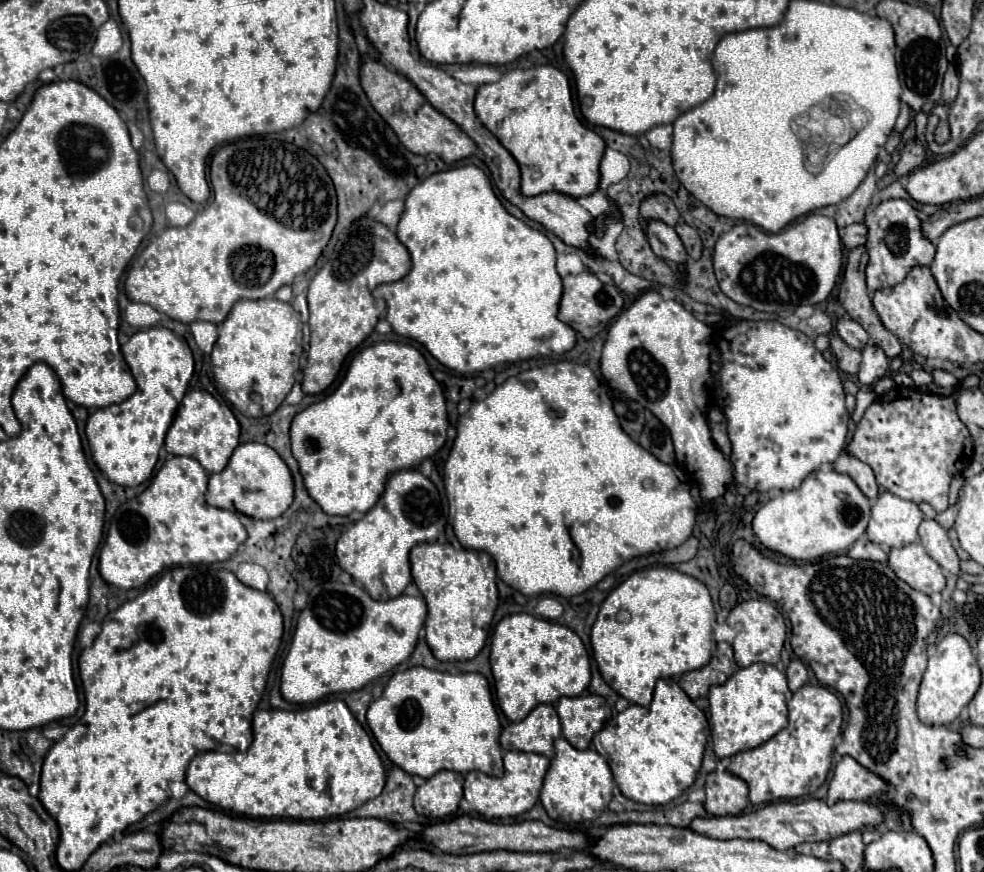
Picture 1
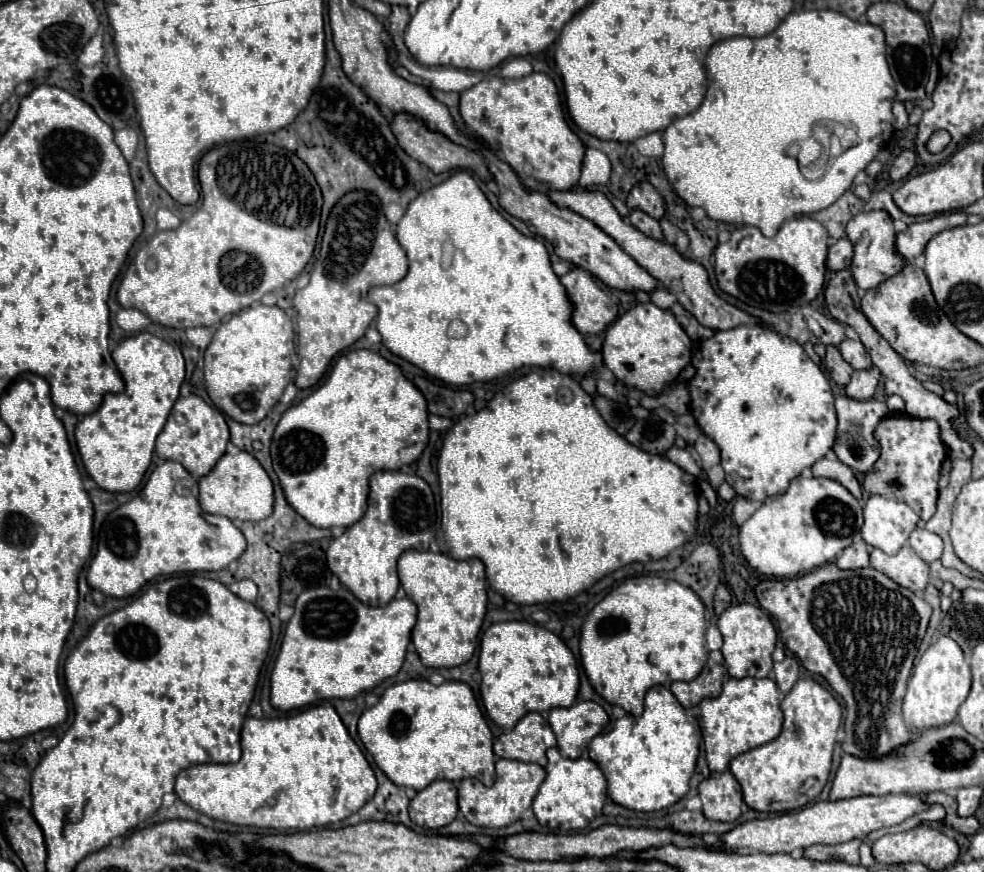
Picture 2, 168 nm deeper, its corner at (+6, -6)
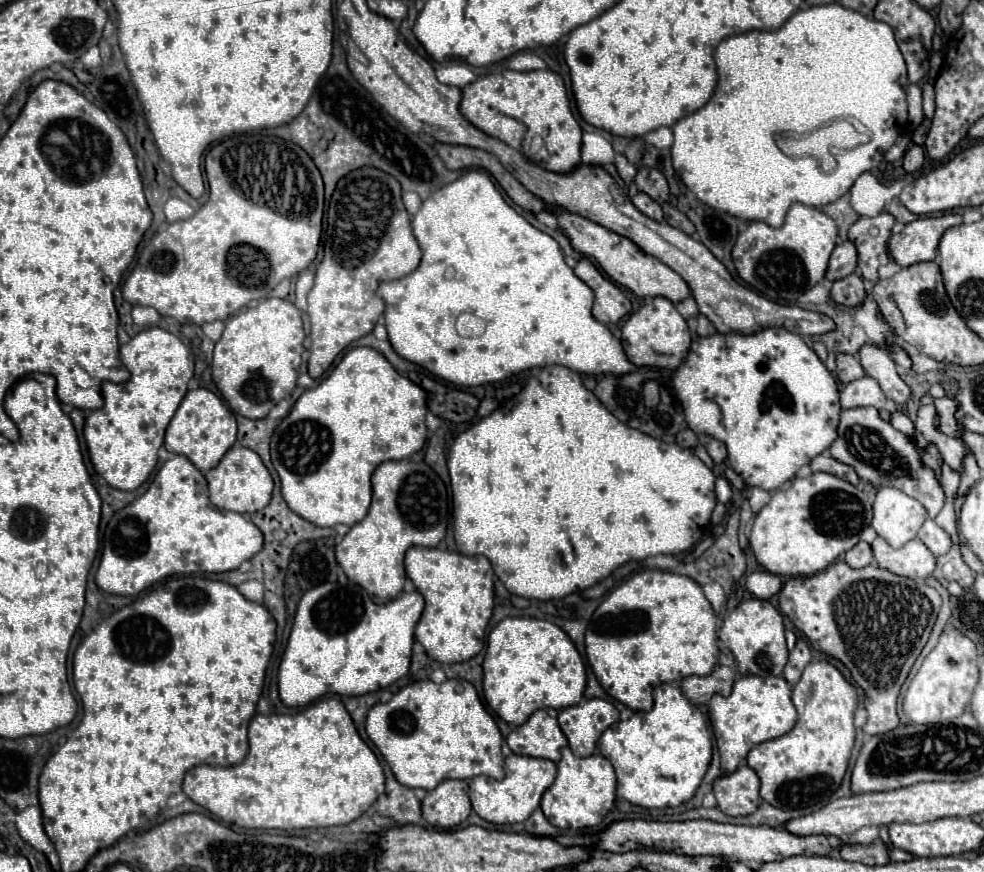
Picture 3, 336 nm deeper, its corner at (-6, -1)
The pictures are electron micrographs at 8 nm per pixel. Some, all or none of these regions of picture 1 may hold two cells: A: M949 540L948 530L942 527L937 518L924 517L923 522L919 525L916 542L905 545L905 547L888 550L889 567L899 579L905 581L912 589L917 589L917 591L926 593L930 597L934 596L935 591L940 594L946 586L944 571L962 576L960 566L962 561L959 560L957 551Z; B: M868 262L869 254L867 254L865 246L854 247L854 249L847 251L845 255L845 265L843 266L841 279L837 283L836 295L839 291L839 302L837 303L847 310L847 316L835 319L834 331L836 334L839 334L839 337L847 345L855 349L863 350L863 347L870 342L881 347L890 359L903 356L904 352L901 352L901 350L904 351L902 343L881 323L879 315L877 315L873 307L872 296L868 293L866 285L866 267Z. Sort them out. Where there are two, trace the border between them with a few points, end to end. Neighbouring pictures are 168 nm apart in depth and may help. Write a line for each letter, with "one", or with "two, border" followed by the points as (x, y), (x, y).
A: two, border (917, 540), (929, 555), (944, 570)
B: two, border (846, 316), (853, 318), (862, 327), (868, 335), (869, 341)

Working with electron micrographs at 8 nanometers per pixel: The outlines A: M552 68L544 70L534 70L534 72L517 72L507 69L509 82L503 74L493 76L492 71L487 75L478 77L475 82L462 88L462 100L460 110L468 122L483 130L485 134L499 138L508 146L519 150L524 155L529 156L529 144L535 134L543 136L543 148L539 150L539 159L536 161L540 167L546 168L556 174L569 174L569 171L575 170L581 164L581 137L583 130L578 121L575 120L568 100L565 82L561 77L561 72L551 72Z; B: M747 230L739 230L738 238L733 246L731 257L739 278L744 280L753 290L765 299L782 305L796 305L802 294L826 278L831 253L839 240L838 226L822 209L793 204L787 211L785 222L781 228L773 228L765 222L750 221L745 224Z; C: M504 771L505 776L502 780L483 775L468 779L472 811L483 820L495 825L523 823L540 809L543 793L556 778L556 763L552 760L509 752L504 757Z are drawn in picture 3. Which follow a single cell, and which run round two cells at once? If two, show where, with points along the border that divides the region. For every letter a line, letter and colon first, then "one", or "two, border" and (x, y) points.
A: one
B: one
C: one

